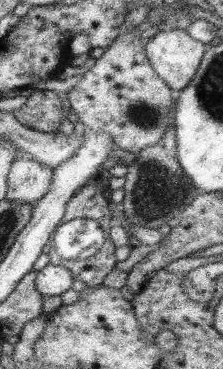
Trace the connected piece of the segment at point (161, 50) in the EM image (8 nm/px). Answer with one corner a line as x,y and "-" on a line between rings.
173,29
155,33
143,51
153,71
157,71
157,77
177,93
185,89
197,73
207,47
191,39
183,29

